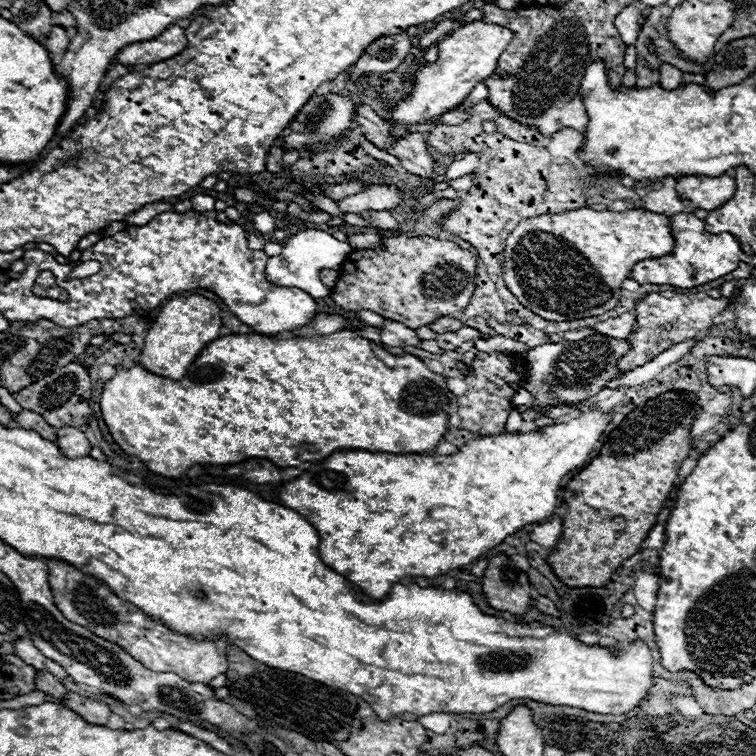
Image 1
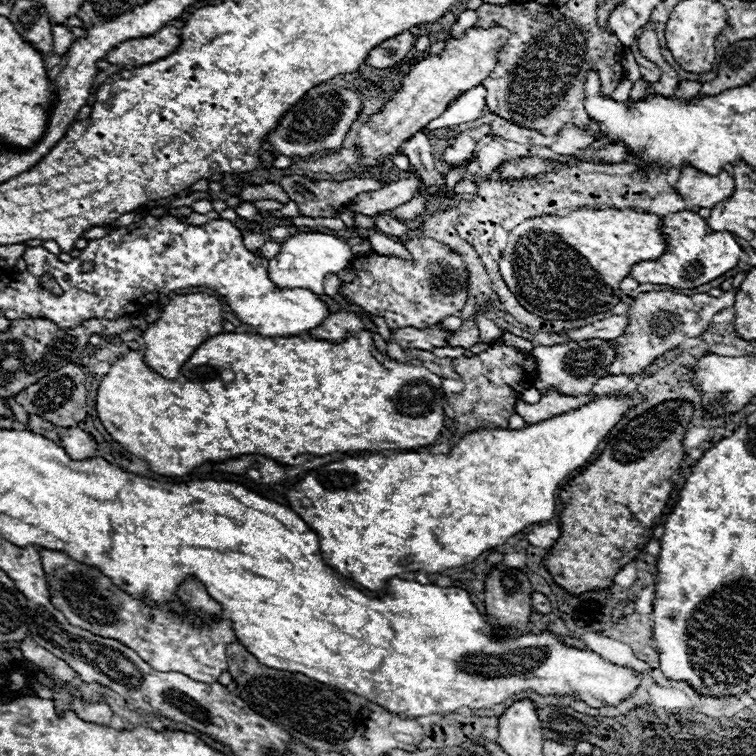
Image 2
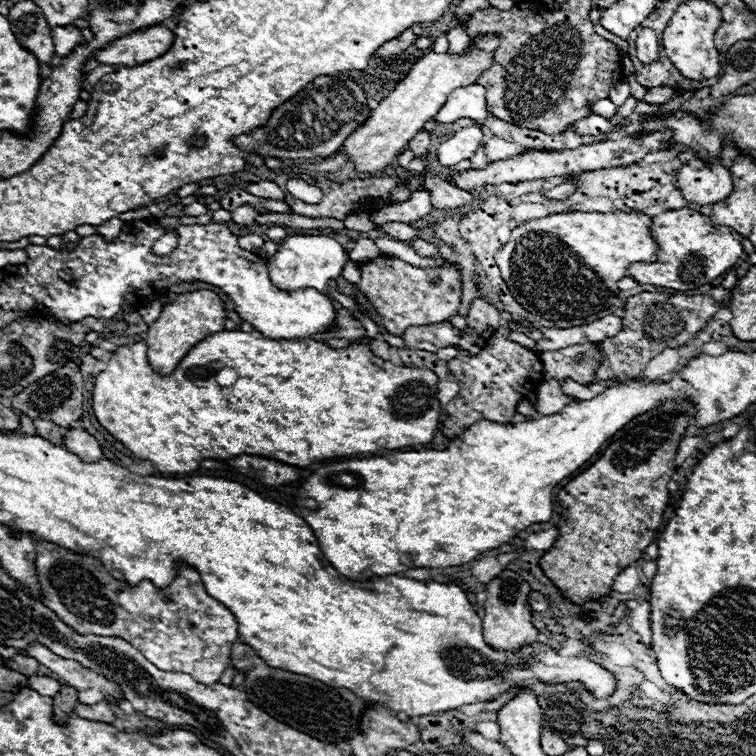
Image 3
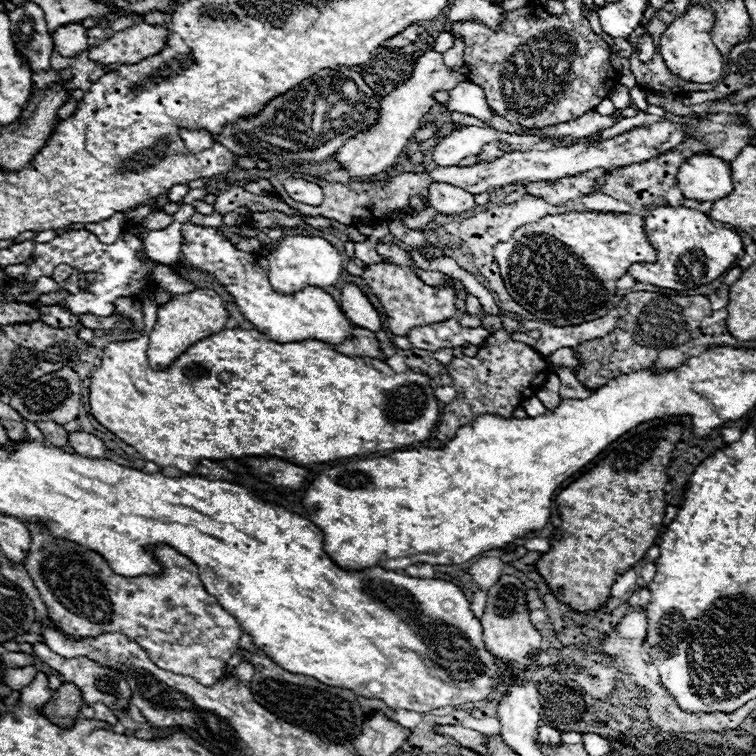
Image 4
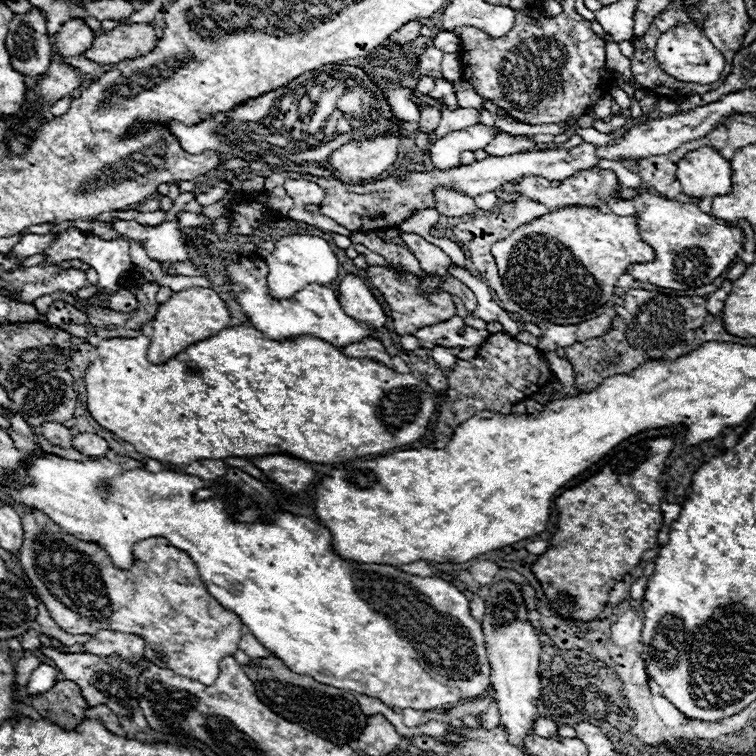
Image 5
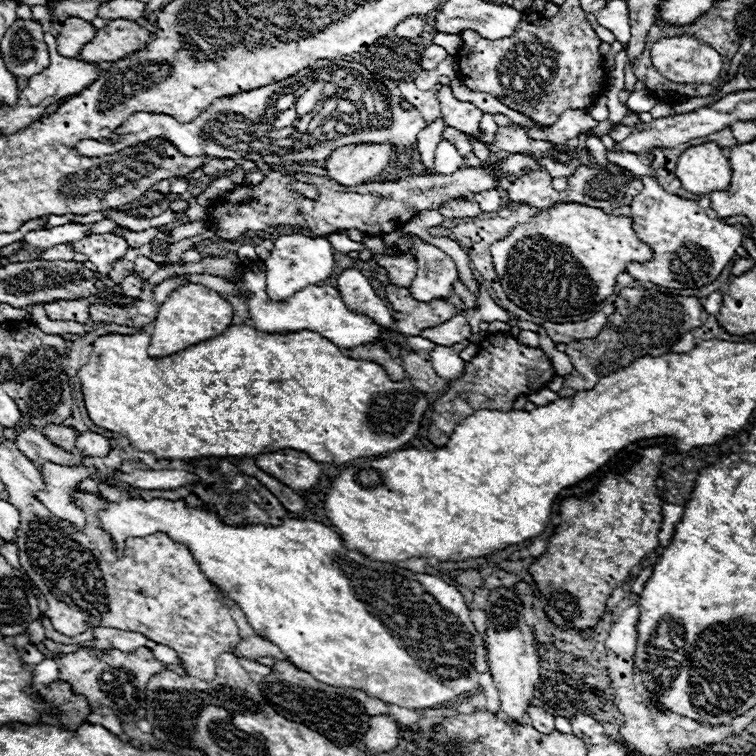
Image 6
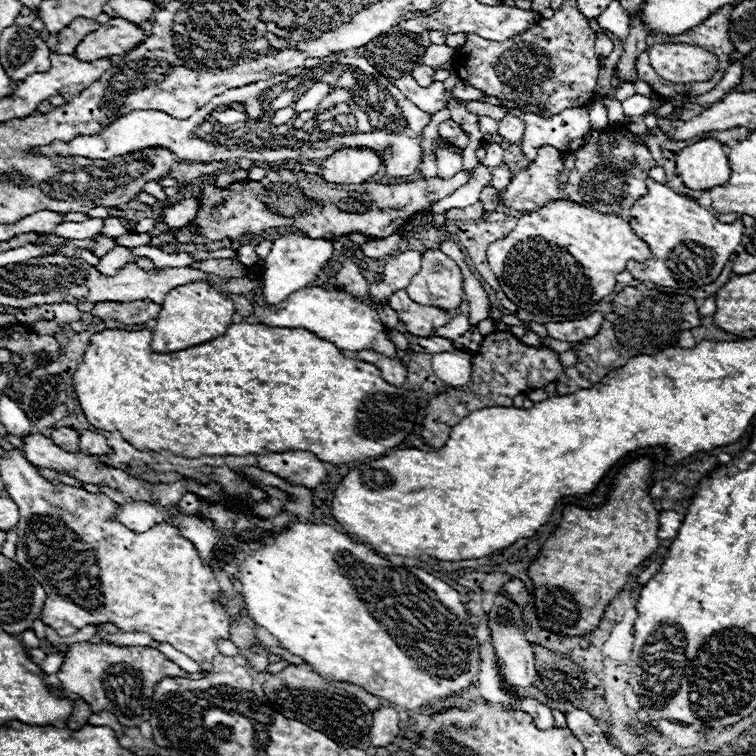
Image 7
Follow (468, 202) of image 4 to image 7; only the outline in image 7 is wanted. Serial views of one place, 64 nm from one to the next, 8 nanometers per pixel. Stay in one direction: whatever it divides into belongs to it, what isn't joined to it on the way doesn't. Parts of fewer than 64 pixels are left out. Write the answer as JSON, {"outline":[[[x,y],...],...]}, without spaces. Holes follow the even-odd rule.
{"outline":[[[480,202],[468,206],[468,208],[452,208],[446,214],[446,220],[480,220],[484,214],[484,208]]]}

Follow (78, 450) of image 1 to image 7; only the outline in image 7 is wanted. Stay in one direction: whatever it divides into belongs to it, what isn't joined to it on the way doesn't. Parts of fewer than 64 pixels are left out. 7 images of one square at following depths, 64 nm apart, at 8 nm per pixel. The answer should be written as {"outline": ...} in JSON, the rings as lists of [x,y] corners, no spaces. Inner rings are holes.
{"outline":[[[84,430],[80,434],[80,450],[86,452],[86,454],[112,454],[112,448],[106,444],[106,438],[102,434],[96,434],[96,432],[90,432],[90,430]]]}

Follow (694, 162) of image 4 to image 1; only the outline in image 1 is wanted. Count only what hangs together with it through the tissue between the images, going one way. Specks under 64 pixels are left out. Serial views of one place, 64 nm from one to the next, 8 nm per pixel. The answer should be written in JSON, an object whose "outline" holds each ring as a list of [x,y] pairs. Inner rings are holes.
{"outline":[[[722,174],[718,178],[710,176],[680,176],[676,192],[688,208],[714,210],[734,196],[734,178]]]}

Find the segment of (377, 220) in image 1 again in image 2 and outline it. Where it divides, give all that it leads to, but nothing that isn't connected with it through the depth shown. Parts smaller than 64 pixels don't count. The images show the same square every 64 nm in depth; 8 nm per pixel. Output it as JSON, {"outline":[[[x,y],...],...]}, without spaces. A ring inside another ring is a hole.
{"outline":[[[378,216],[376,218],[376,226],[386,234],[386,236],[396,236],[396,238],[406,238],[408,236],[408,226],[404,226],[402,222],[390,218],[390,216]]]}

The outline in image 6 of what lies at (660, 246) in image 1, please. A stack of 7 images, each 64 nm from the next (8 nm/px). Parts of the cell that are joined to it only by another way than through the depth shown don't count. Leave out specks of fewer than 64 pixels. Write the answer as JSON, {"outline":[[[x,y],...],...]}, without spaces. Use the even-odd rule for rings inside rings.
{"outline":[[[574,202],[554,204],[518,224],[506,238],[490,246],[490,254],[508,298],[546,320],[592,312],[598,302],[614,294],[616,276],[626,272],[628,262],[652,260],[652,248],[636,236],[628,216],[606,214]]]}

